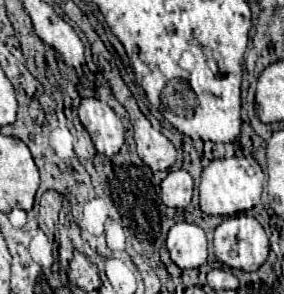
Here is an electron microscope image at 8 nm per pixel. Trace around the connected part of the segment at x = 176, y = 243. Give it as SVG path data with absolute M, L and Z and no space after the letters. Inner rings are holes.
M178 222L170 228L166 246L170 250L170 258L178 268L198 268L206 264L206 234L200 226Z

